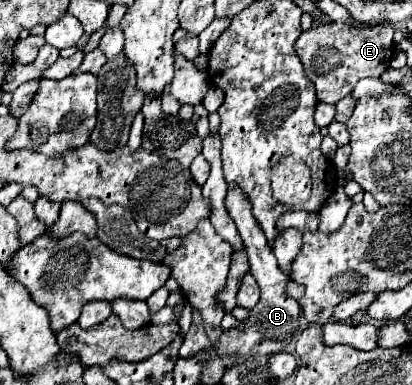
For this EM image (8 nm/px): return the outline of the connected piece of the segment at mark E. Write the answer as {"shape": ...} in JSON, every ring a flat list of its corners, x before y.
{"shape":[[344,22,316,24,308,32,302,32,296,42,296,54,304,64,306,76,312,78,312,84,316,86,318,100,336,104,340,98,348,96,354,90,358,80,368,76,378,78,384,68,388,68,394,54,392,36,392,26,352,26]]}

